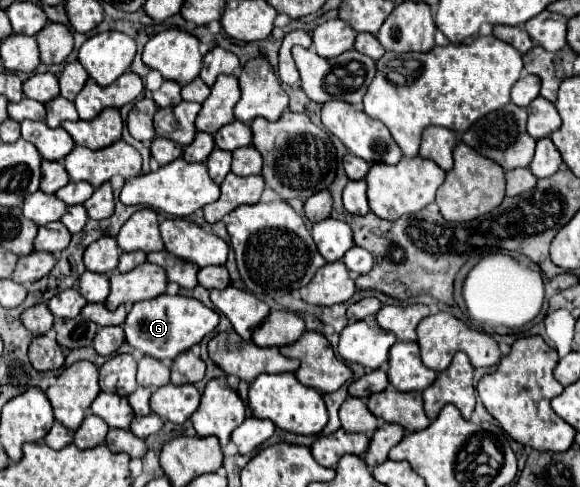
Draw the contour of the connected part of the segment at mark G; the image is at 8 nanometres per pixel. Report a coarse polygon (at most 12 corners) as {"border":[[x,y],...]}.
{"border":[[161,294],[133,304],[127,342],[161,362],[199,344],[219,314]]}

